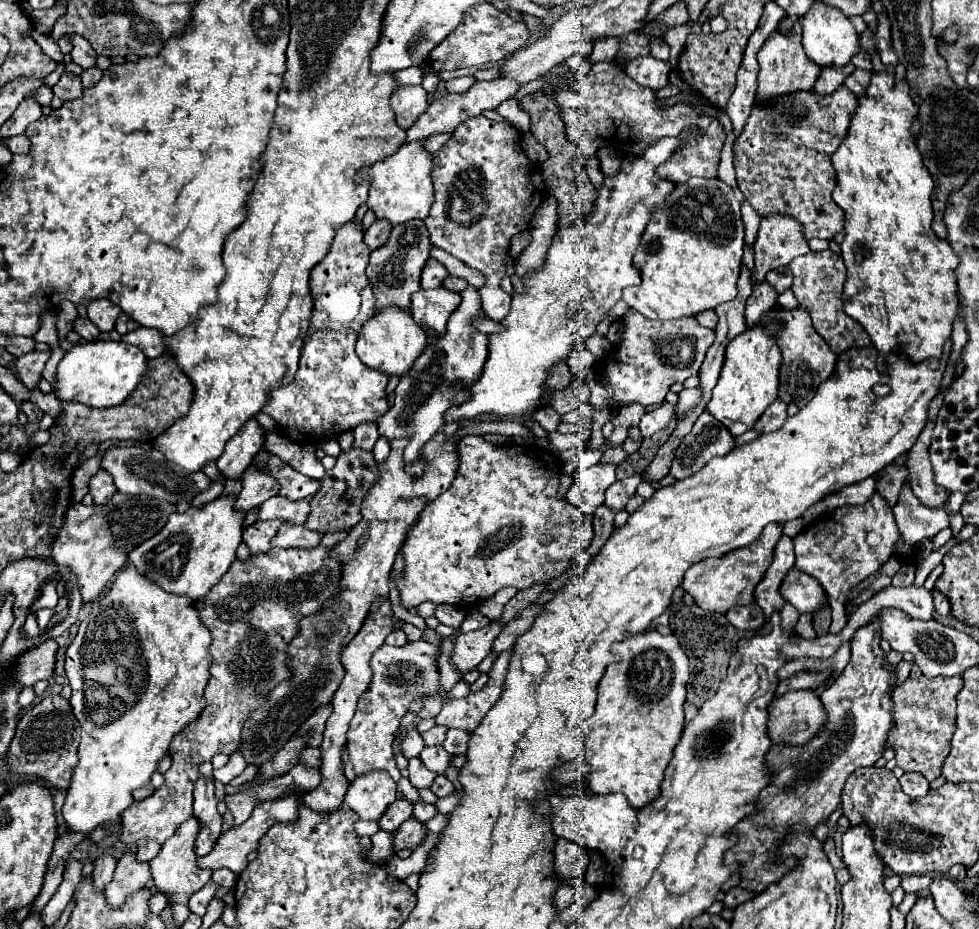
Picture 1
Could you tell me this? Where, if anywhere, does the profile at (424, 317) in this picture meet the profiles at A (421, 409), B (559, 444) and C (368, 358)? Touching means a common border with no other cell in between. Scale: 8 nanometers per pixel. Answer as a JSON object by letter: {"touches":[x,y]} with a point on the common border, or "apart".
{"A":{"touches":[448,319]},"B":"apart","C":{"touches":[418,323]}}

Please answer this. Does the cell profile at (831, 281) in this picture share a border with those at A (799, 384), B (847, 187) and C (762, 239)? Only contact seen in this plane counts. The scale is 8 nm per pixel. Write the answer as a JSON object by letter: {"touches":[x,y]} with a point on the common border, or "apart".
{"A":{"touches":[816,330]},"B":{"touches":[842,304]},"C":{"touches":[798,256]}}

